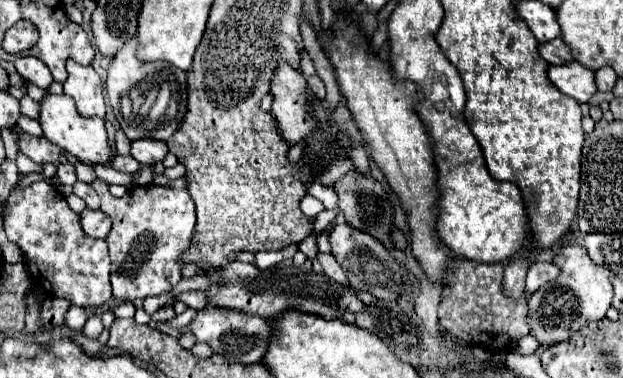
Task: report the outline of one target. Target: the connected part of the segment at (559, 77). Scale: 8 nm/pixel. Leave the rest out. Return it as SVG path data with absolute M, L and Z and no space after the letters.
M578 61L568 65L550 65L548 77L562 93L574 97L578 103L588 103L598 91L594 85L594 71Z

